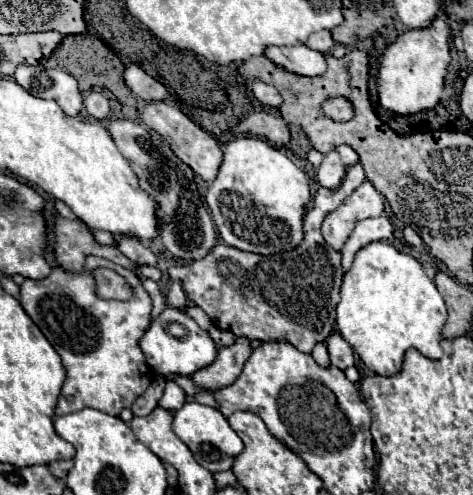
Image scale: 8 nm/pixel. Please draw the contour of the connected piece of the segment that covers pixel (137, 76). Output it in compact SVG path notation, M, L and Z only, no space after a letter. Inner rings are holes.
M130 64L124 70L124 82L126 86L142 100L152 102L152 100L166 100L168 98L168 90L154 80L152 76L148 76L138 64Z

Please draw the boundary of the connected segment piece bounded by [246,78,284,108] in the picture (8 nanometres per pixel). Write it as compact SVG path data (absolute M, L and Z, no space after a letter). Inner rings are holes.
M248 78L248 88L254 92L254 96L264 104L264 106L282 106L282 94L274 88L274 86L270 86L270 84L266 84L266 82L262 82L262 80L258 80L258 78Z

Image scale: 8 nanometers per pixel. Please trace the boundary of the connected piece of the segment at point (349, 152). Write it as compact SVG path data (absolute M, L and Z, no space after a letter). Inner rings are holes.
M340 144L340 146L336 148L336 152L340 154L340 158L342 158L342 162L344 162L346 166L352 166L352 164L358 162L358 154L356 154L350 146L346 146L346 144Z

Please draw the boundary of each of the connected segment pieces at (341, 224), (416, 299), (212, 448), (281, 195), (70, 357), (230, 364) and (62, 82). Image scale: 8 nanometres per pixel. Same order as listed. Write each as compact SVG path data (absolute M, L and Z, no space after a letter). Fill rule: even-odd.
M364 180L336 210L332 210L324 218L324 224L322 224L324 240L340 252L354 224L362 218L382 216L384 202L386 202L384 196L372 186L372 182Z
M386 240L370 242L356 252L352 268L344 274L344 282L340 288L340 304L336 308L336 324L342 338L354 348L354 352L362 358L362 362L382 376L392 376L400 372L402 358L408 348L420 350L428 358L440 358L442 348L442 328L446 322L446 304L442 294L436 290L434 282L426 276L422 264L408 252L394 248Z
M186 402L180 410L174 412L174 432L176 436L190 448L196 462L210 470L210 472L222 472L230 470L234 458L242 452L244 444L238 438L238 434L230 428L228 420L212 406L202 406L198 402Z
M254 136L254 138L235 138L224 148L224 160L220 164L218 176L208 188L206 204L212 212L214 224L218 226L218 232L222 240L228 246L234 246L244 252L254 252L262 256L282 254L294 250L304 240L304 214L306 204L310 202L310 184L304 170L294 166L294 162L286 156L281 149L274 148L271 144Z
M92 255L86 258L84 272L66 272L62 266L54 266L46 280L22 282L20 304L60 354L66 368L66 380L56 406L56 416L78 412L86 406L118 416L120 410L130 408L152 382L152 370L146 366L138 346L138 338L150 324L148 318L152 312L152 298L132 270ZM96 268L110 268L124 276L134 290L132 298L128 302L102 300L96 294L96 280L92 276ZM32 296L36 296L34 300L40 304L32 304Z
M238 336L232 346L220 346L216 360L210 366L200 368L196 374L192 374L194 384L204 390L232 384L232 380L236 380L236 376L242 372L252 350L254 348L246 336Z
M20 66L14 72L14 80L28 88L34 96L50 98L60 104L68 116L78 116L84 108L78 82L64 70L46 70L42 66Z

